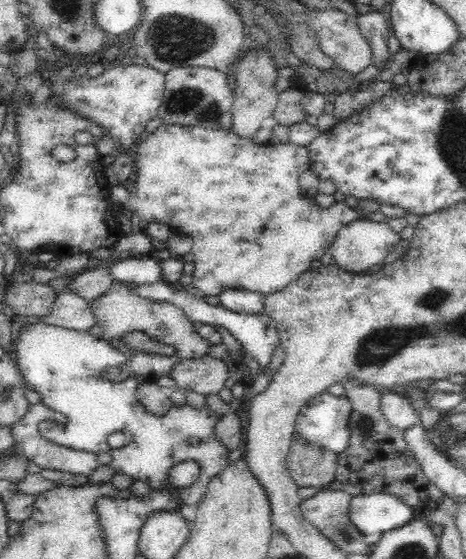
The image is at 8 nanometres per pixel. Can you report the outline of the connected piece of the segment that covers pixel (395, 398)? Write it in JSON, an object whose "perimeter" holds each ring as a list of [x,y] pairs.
{"perimeter":[[[382,391],[379,405],[390,426],[403,432],[416,424],[418,416],[400,392]]]}

